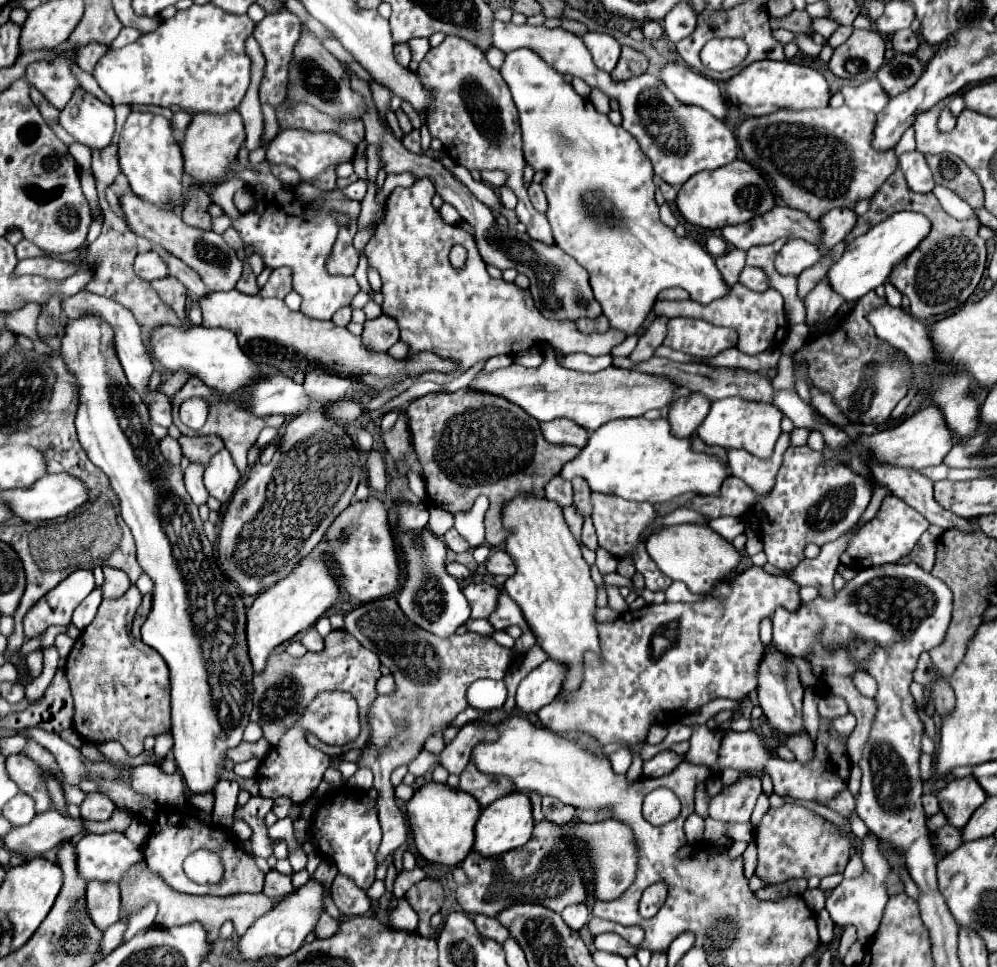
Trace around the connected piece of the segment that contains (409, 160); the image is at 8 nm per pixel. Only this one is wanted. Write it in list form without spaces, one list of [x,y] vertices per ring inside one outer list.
[[[347,70],[347,74],[351,76],[353,90],[357,90],[357,92],[361,92],[365,96],[365,102],[367,102],[367,112],[363,114],[365,138],[369,140],[369,144],[381,144],[381,168],[385,168],[389,174],[391,172],[395,172],[395,174],[413,172],[417,178],[429,178],[435,184],[435,190],[443,198],[443,202],[451,204],[461,214],[463,222],[467,222],[475,230],[475,244],[477,244],[477,250],[479,250],[483,262],[491,264],[491,266],[497,266],[501,270],[515,268],[517,272],[525,274],[531,280],[529,292],[531,292],[531,296],[533,296],[533,300],[537,304],[537,310],[545,318],[577,320],[577,318],[583,318],[583,316],[585,318],[597,318],[601,314],[601,306],[593,298],[593,292],[591,292],[591,286],[589,286],[589,276],[587,276],[585,268],[581,268],[577,264],[577,260],[573,260],[557,244],[539,244],[539,240],[529,240],[529,236],[519,234],[515,228],[499,226],[493,212],[491,212],[491,208],[481,204],[469,192],[469,188],[461,180],[457,180],[439,160],[433,160],[433,158],[423,156],[423,154],[407,152],[403,148],[403,144],[393,138],[391,128],[381,124],[377,108],[373,106],[373,100],[371,100],[369,84],[355,78],[349,70]]]

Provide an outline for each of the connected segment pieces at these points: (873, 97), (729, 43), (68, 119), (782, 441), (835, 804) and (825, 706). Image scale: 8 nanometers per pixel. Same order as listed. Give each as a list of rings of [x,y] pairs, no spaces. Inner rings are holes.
[[[873,78],[867,80],[865,84],[859,86],[843,86],[841,88],[843,96],[845,96],[845,104],[849,108],[865,108],[871,112],[881,112],[881,108],[885,108],[885,104],[889,102],[889,94],[885,90],[881,90],[881,84]]]
[[[713,38],[701,50],[701,62],[715,72],[739,66],[748,54],[748,46],[739,38]]]
[[[77,90],[59,114],[61,126],[89,150],[107,148],[115,134],[113,106],[103,104],[93,94]]]
[[[781,434],[769,460],[761,460],[751,452],[737,450],[737,448],[725,448],[725,450],[727,450],[731,474],[741,478],[745,484],[749,484],[757,494],[767,494],[773,488],[775,474],[781,466],[783,452],[787,448],[789,448],[789,434]]]
[[[847,789],[841,792],[835,800],[829,801],[827,806],[833,808],[833,811],[840,813],[848,822],[850,822],[849,813],[852,813],[855,809],[855,798]]]
[[[825,696],[819,700],[819,714],[825,718],[839,718],[849,712],[849,706],[841,696]]]

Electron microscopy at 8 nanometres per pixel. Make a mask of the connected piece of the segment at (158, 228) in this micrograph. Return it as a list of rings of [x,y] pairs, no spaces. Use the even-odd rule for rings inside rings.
[[[125,190],[119,196],[119,202],[121,202],[121,210],[125,214],[125,222],[127,222],[129,230],[135,232],[137,236],[143,236],[149,242],[165,248],[169,254],[177,256],[179,260],[183,260],[189,268],[193,268],[199,274],[199,278],[203,280],[203,284],[207,286],[209,292],[219,292],[219,290],[227,292],[227,290],[235,288],[237,280],[241,278],[241,260],[237,258],[235,250],[227,246],[223,236],[219,236],[215,232],[191,228],[175,212],[149,204],[149,202],[141,200],[139,196],[133,196],[131,190]]]

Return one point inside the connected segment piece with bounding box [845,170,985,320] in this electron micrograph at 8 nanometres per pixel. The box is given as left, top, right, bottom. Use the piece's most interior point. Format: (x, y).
(941, 274)

